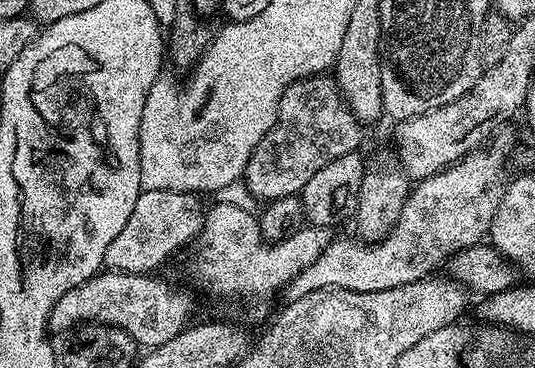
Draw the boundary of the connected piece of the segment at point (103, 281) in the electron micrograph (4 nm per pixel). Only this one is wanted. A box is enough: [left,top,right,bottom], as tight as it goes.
[50,271,193,350]

